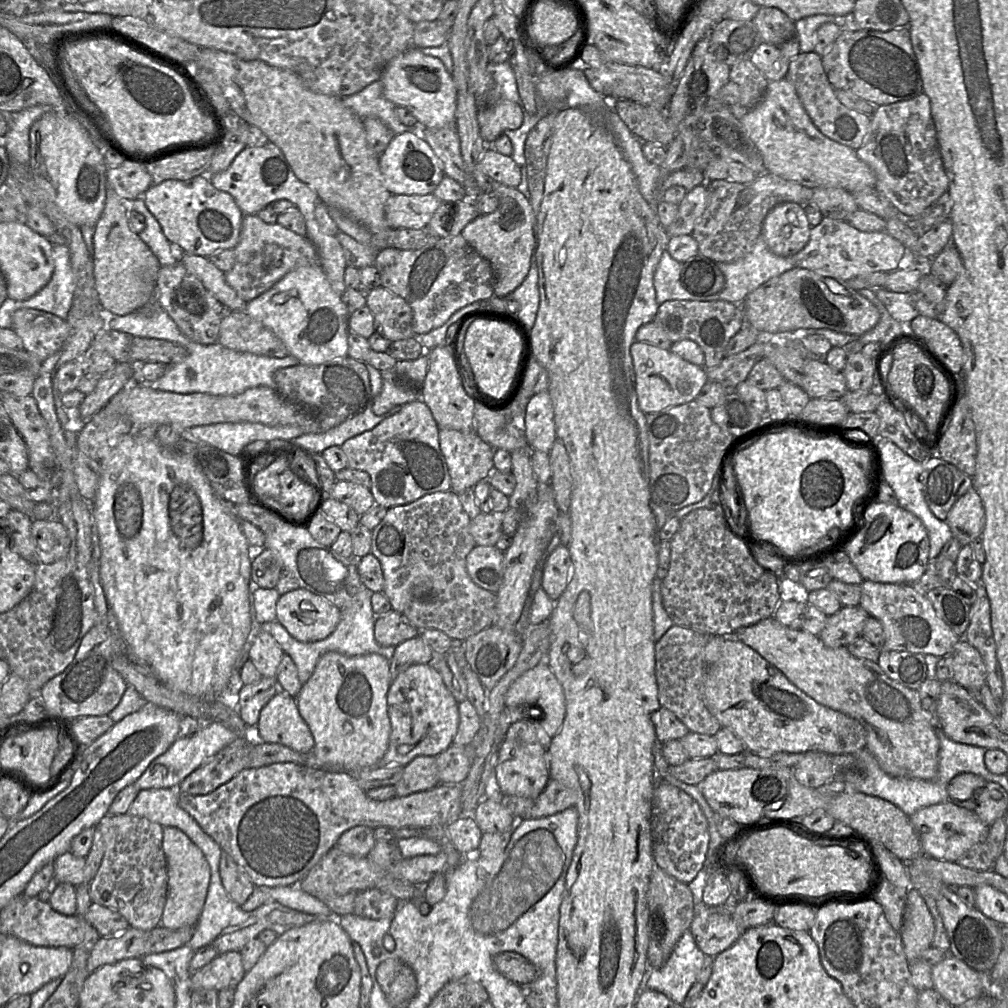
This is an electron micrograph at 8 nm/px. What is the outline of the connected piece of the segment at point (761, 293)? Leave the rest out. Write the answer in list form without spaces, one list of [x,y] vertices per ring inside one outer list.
[[[794,268],[762,284],[740,303],[745,323],[759,333],[780,335],[798,329],[829,329],[863,335],[879,322],[877,308],[844,281]]]

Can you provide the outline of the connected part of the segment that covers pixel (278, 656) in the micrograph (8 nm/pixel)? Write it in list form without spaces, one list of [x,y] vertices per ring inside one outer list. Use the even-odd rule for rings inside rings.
[[[260,629],[249,648],[248,654],[249,659],[252,660],[263,678],[276,678],[284,651],[271,634]]]

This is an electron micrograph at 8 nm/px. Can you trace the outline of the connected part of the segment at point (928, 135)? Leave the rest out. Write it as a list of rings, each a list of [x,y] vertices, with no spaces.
[[[921,93],[907,101],[878,106],[870,120],[868,134],[862,146],[855,151],[856,155],[873,170],[876,176],[876,192],[887,199],[903,218],[914,218],[948,192],[949,188],[931,114],[930,100]]]

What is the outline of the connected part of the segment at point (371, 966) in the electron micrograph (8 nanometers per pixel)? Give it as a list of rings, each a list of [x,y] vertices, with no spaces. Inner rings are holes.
[[[349,913],[337,917],[337,919],[350,940],[360,945],[366,959],[369,975],[374,982],[378,965],[389,959],[389,953],[384,947],[383,938],[389,932],[392,918],[373,920]],[[374,947],[380,949],[379,956],[373,955]]]

